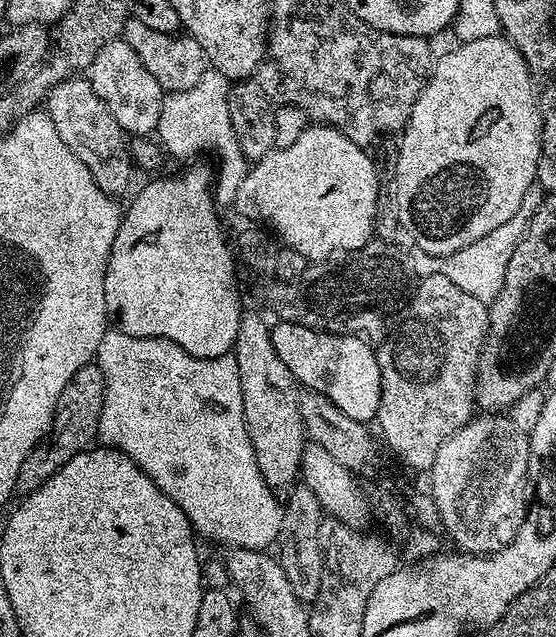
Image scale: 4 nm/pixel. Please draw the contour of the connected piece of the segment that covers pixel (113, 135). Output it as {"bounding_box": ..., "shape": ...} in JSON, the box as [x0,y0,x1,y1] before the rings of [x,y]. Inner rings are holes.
{"bounding_box":[45,77,133,197],"shape":[[[72,77],[61,81],[47,94],[45,100],[45,113],[53,121],[57,129],[57,137],[69,145],[69,149],[89,169],[93,175],[93,181],[97,183],[106,195],[119,197],[119,194],[127,187],[133,172],[133,160],[129,150],[128,136],[117,125],[113,113],[93,93],[93,85],[90,78]]]}

